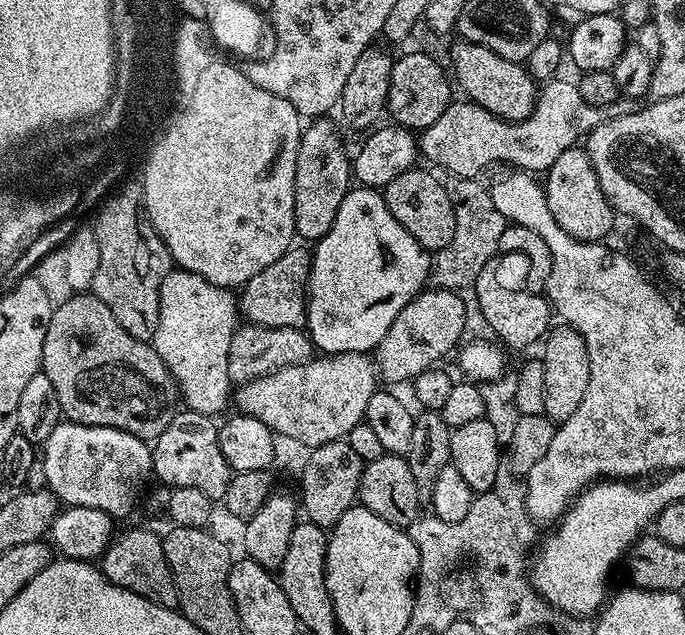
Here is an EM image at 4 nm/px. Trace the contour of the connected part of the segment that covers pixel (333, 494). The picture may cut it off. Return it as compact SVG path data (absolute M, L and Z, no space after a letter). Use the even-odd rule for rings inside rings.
M347 439L331 440L325 444L315 445L310 454L310 462L304 473L298 477L300 492L298 500L302 505L302 512L306 515L307 523L316 524L319 528L331 530L357 503L360 494L360 479L364 473L365 461L350 450Z

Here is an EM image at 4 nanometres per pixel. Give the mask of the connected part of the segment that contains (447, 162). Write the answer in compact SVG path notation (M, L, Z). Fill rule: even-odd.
M553 78L539 89L536 105L524 120L504 120L471 102L453 102L418 136L418 152L437 169L445 168L456 178L476 178L491 164L512 164L513 169L544 174L566 150L577 147L603 120L636 111L635 99L621 98L609 108L599 108L582 98L579 83Z

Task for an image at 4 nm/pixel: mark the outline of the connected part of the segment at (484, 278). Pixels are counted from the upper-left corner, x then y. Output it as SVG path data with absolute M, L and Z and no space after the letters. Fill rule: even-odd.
M506 252L486 262L476 278L475 292L478 306L482 306L482 314L486 314L486 322L492 327L492 335L501 345L509 349L528 348L531 344L539 345L548 335L554 312L539 291L528 287L528 264L522 254Z

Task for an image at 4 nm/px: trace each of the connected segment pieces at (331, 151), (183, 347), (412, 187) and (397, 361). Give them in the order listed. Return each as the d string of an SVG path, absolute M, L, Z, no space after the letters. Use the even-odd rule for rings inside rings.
M316 118L300 133L298 158L294 166L294 226L301 241L320 240L334 226L338 206L350 190L353 179L350 152L344 149L344 140L332 118Z
M174 268L168 272L159 290L159 320L152 345L175 378L189 411L216 416L229 404L230 342L237 327L238 302L231 289L218 287L192 271Z
M417 166L398 174L382 190L382 195L390 214L402 222L404 229L415 238L429 253L436 254L446 247L454 238L454 210L452 199L445 181L435 176L435 171ZM432 171L432 172L427 172Z
M433 287L433 292L421 290L408 305L390 322L390 330L386 330L386 338L374 349L374 363L378 369L381 381L389 380L392 384L411 382L418 374L422 374L427 368L437 367L443 356L448 356L457 351L458 345L465 339L464 323L466 322L466 310L462 298L458 293L443 287Z

